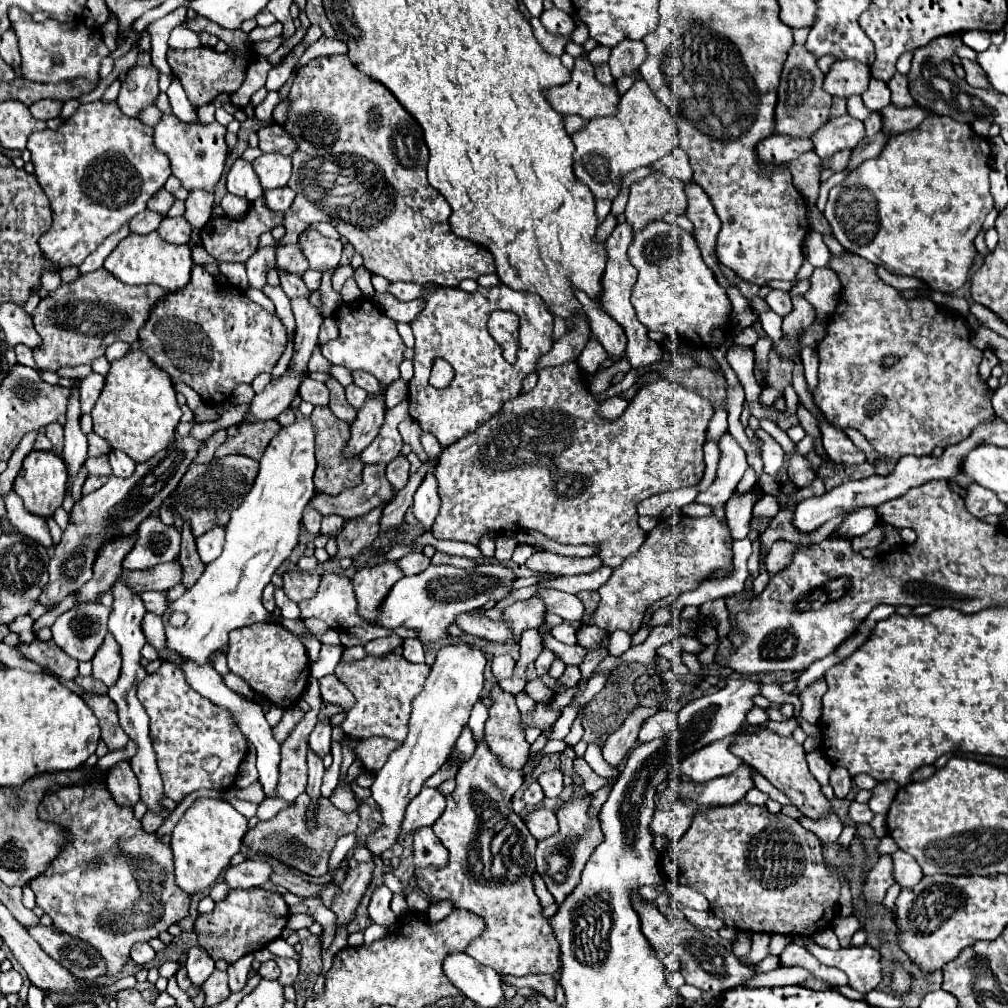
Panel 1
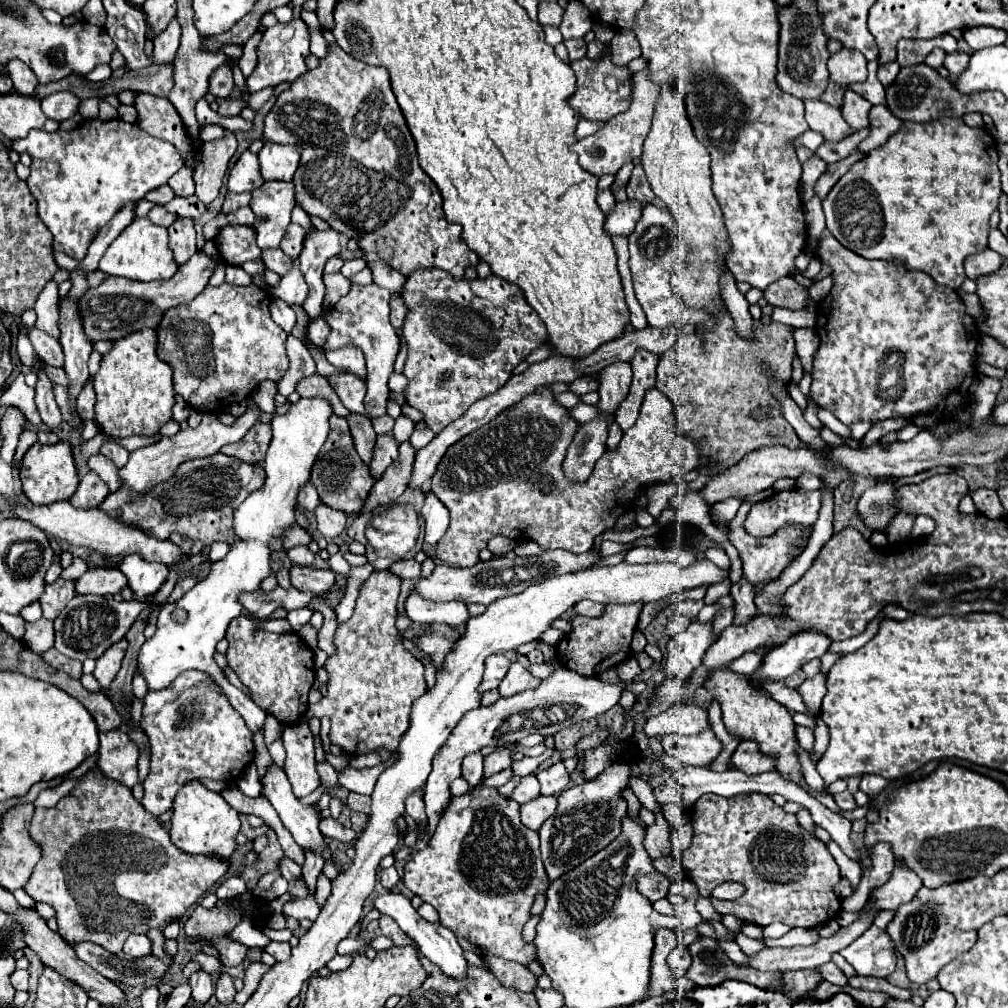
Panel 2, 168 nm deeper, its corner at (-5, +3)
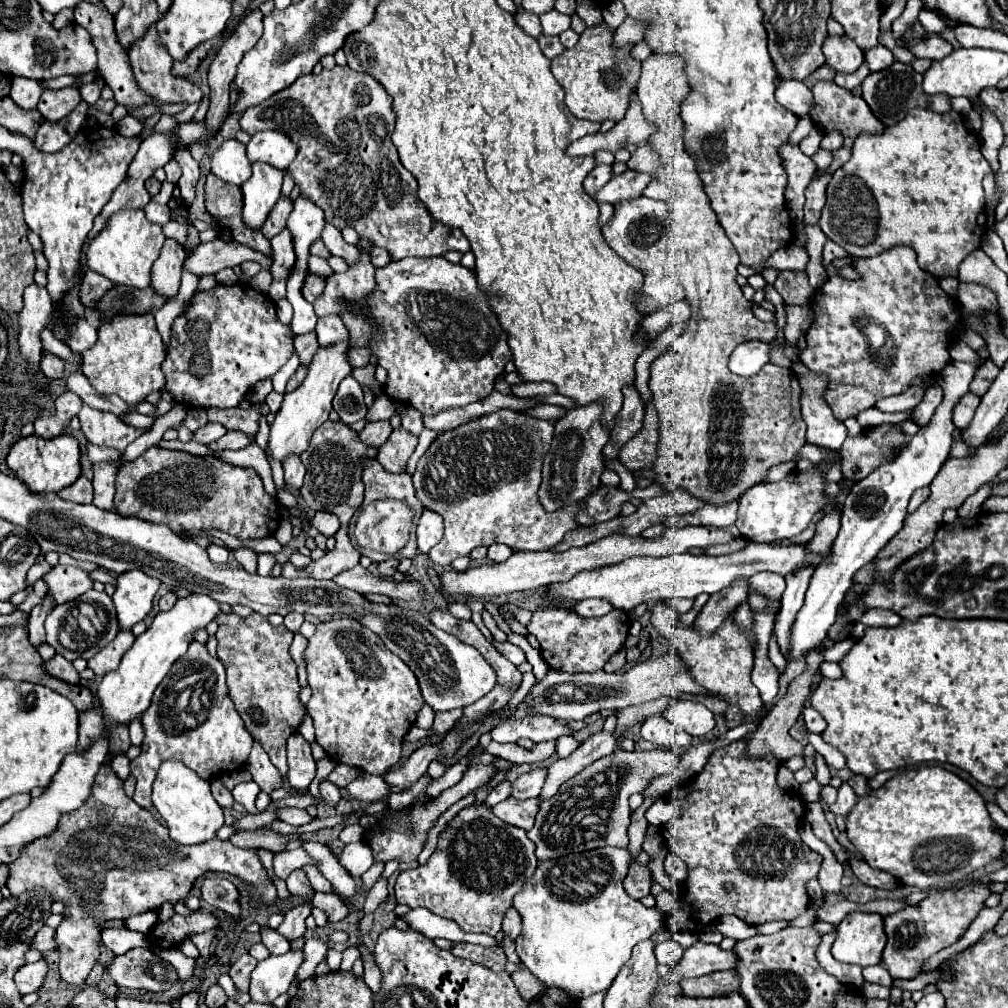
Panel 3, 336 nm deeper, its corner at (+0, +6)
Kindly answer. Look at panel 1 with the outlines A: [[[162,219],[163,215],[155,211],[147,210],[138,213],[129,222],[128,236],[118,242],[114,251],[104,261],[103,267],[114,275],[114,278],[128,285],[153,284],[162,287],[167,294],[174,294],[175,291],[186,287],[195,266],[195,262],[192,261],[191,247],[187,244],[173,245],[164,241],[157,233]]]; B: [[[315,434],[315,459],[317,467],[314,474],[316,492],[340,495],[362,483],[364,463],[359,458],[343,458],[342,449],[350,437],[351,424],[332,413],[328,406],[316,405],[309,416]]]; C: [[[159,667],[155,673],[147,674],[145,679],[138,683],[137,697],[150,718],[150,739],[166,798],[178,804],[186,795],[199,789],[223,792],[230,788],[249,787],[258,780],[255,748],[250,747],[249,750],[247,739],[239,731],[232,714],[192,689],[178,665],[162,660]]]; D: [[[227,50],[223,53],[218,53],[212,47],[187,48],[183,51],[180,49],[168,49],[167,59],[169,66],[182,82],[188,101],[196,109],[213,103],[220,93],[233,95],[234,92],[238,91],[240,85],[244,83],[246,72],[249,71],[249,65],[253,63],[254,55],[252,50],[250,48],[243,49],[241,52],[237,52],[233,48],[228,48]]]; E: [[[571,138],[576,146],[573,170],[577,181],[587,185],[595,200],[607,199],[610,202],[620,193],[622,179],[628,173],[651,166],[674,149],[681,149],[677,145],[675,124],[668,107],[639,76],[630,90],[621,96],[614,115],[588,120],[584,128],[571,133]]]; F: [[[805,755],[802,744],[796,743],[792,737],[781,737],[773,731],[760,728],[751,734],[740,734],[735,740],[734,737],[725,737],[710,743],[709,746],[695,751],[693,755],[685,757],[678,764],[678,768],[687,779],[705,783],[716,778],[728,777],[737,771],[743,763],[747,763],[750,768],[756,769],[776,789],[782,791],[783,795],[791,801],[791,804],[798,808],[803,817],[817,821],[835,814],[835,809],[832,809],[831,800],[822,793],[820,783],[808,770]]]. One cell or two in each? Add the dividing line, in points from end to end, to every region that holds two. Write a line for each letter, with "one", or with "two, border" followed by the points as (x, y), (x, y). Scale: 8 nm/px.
A: two, border (156, 231), (153, 230), (145, 234), (129, 234)
B: one
C: two, border (249, 750), (238, 767), (238, 776), (234, 783), (235, 787)
D: one
E: one
F: two, border (735, 740), (730, 744), (730, 749), (743, 762)

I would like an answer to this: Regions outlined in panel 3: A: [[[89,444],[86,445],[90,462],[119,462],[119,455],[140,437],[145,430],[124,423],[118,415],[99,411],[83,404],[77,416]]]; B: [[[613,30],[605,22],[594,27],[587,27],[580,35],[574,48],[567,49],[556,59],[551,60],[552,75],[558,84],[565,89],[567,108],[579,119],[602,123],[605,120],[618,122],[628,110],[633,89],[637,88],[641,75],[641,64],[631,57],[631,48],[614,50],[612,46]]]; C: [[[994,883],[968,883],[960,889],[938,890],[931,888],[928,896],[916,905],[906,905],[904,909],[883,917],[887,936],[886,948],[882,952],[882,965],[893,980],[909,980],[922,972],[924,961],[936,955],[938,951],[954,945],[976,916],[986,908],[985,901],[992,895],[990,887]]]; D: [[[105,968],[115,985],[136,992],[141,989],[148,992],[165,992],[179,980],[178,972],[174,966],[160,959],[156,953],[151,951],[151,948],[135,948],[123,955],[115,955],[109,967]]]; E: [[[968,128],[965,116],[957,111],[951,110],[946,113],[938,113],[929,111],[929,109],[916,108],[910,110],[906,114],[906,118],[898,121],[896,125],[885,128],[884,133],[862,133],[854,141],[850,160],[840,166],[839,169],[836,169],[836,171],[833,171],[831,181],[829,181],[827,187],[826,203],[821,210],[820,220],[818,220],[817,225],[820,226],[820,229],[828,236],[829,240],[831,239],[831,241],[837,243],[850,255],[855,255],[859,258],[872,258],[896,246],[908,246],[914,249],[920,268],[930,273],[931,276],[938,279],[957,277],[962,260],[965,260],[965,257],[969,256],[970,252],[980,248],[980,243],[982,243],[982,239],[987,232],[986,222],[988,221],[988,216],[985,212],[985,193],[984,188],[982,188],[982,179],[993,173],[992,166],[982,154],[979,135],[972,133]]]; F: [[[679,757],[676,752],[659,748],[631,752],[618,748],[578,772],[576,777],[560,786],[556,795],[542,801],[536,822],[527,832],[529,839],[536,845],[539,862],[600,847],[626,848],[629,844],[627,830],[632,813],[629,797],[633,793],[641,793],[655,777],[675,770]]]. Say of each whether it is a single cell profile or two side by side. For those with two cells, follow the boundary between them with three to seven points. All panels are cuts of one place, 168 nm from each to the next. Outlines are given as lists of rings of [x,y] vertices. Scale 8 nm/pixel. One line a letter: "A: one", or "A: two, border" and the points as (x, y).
A: two, border (89, 444), (112, 448), (118, 455)
B: one
C: one
D: one
E: one
F: one

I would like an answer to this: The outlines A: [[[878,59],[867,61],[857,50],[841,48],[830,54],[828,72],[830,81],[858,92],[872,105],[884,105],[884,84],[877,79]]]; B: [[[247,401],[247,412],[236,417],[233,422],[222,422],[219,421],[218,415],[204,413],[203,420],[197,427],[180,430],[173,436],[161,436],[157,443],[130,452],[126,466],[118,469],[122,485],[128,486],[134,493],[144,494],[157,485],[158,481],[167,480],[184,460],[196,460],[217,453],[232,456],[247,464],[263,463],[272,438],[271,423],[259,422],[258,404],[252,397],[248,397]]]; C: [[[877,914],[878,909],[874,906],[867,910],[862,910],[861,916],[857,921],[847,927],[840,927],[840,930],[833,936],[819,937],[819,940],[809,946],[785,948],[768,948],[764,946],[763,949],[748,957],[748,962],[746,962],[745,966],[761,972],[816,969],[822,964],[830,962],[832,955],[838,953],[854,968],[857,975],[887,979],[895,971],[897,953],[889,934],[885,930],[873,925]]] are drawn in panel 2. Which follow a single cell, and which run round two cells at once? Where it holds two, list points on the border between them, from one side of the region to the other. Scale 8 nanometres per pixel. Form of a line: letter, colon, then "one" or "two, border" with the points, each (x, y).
A: two, border (868, 61), (866, 77), (860, 82), (853, 82), (847, 86)
B: two, border (257, 420), (240, 439), (223, 445), (219, 449), (220, 452)
C: two, border (872, 925), (855, 938), (838, 953)

